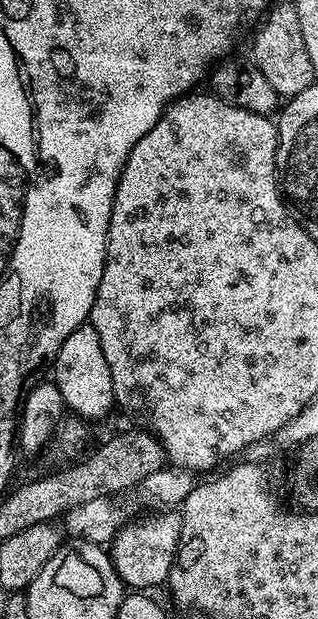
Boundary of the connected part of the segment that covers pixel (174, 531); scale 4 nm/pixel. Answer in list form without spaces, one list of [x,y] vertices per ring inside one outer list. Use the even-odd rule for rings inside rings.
[[[174,509],[154,514],[151,519],[142,519],[139,523],[126,523],[109,544],[110,560],[127,588],[150,589],[146,587],[158,587],[161,583],[163,586],[170,578],[170,570],[178,552],[182,516]]]

